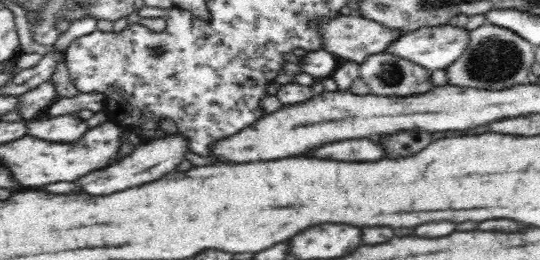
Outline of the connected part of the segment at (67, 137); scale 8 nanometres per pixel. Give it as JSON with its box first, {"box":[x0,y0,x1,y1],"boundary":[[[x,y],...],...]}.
{"box":[28,114,86,141],"boundary":[[[74,114],[61,115],[55,118],[42,115],[28,121],[28,133],[46,141],[80,141],[86,131],[86,122],[78,120]]]}

